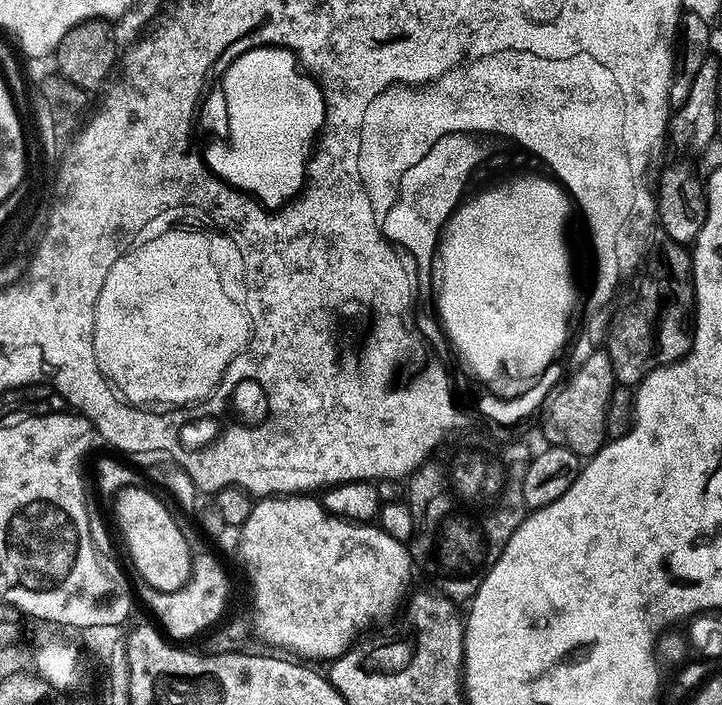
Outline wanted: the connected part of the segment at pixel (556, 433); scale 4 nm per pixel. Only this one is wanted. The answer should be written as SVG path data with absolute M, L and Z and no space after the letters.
M597 350L585 361L577 363L576 369L553 390L545 395L538 413L538 428L549 445L565 448L581 458L590 458L606 443L604 423L610 394L617 387L616 375L607 351Z

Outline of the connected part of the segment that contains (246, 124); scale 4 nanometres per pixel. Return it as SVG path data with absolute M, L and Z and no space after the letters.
M259 47L248 48L241 56L233 55L222 72L228 79L228 112L232 112L232 137L226 142L226 179L257 204L279 210L300 195L308 162L326 121L324 112L280 112L280 47Z

